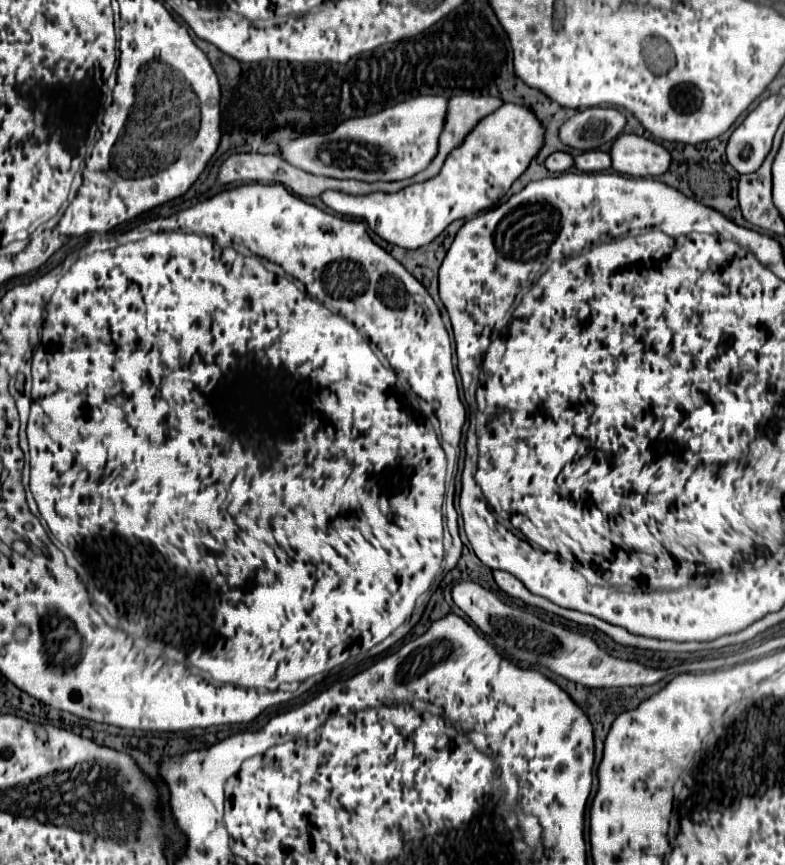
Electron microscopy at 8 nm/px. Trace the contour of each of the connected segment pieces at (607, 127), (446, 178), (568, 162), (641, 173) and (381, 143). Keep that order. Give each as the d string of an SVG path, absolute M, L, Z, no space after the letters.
M594 107L570 117L560 127L560 139L574 149L598 149L600 143L614 141L624 125L626 117L614 107Z
M504 103L498 111L484 117L464 143L450 153L442 171L424 183L414 183L398 193L348 195L326 191L322 201L338 215L366 221L368 227L388 241L404 249L418 249L434 241L452 221L474 217L478 211L494 205L490 193L506 193L510 185L528 169L530 161L544 147L544 125L524 105Z
M564 151L552 153L552 155L546 159L546 167L548 167L552 173L564 173L564 171L568 171L572 165L574 165L574 157L572 157L570 153L564 153Z
M620 135L614 141L610 155L614 171L632 177L660 177L672 163L668 149L638 135Z
M420 95L406 99L380 113L354 117L326 135L298 137L282 145L282 157L304 171L336 179L358 181L400 181L424 171L438 151L438 137L444 129L448 99L442 95Z

